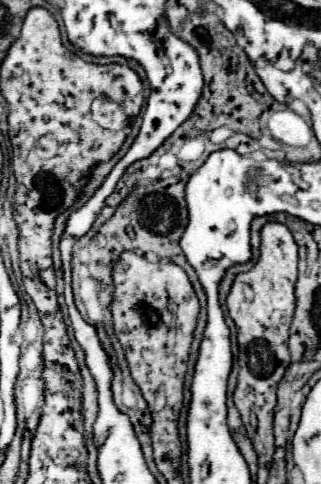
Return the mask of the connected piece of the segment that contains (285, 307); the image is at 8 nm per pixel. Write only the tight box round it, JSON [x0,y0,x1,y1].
[226,223,298,457]

